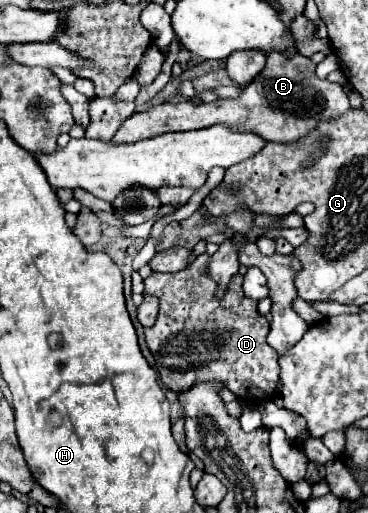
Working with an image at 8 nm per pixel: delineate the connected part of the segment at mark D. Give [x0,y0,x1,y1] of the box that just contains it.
[145,254,279,406]

